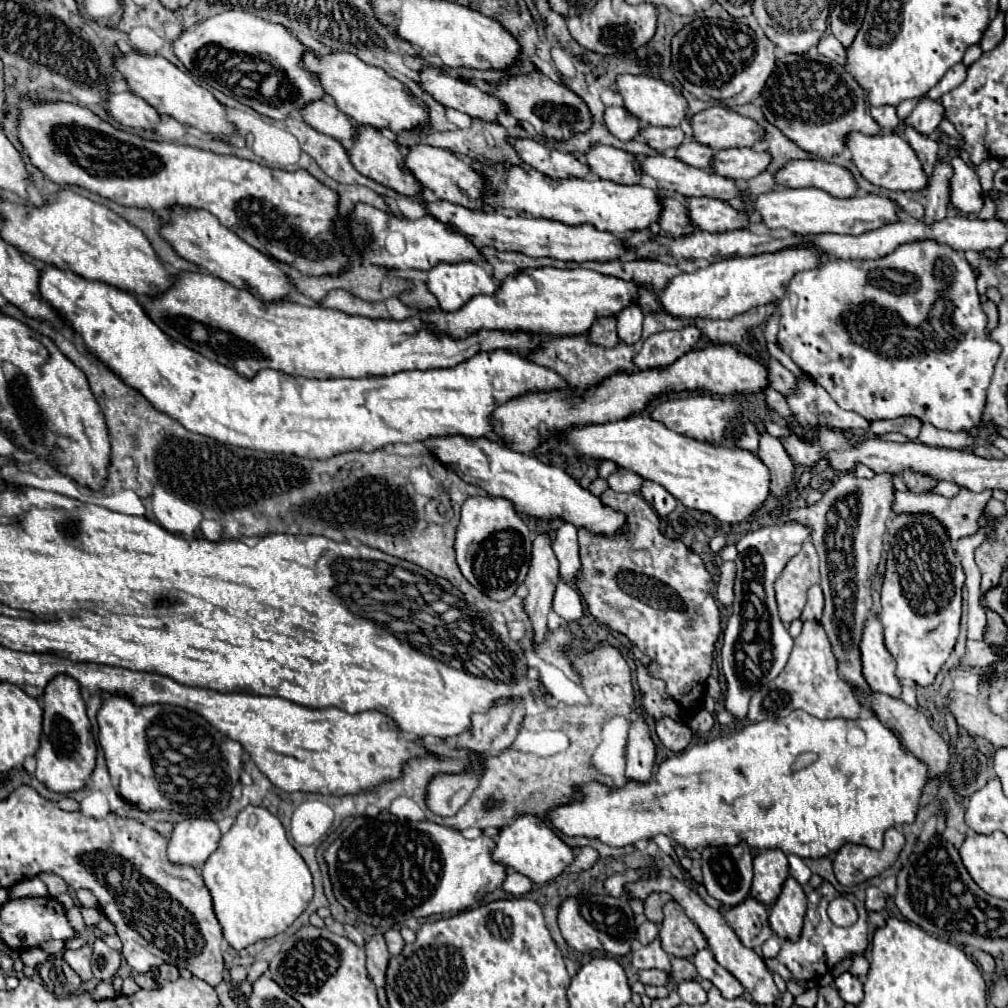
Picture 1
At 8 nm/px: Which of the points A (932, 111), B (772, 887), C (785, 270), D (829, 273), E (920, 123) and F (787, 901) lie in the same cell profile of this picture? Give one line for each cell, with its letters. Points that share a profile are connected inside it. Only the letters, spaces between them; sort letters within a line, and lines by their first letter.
A E
B
C
D
F

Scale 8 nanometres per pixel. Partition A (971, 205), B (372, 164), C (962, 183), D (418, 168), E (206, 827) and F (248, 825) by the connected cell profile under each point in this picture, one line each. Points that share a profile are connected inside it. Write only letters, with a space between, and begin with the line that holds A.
A C
B
D
E
F

